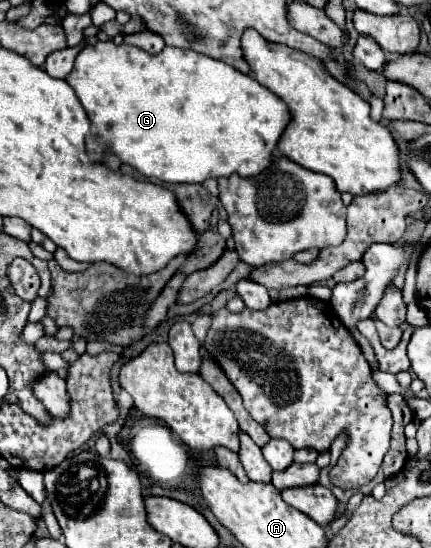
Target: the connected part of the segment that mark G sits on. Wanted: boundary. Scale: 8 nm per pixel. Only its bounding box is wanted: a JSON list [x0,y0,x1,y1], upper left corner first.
[66,40,290,182]

